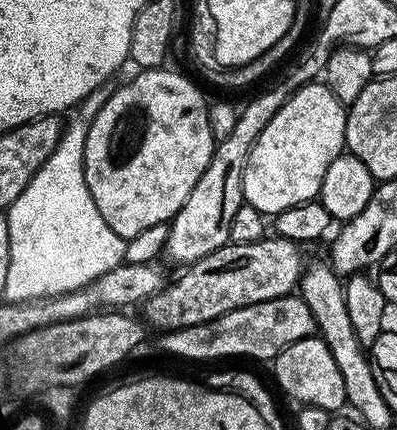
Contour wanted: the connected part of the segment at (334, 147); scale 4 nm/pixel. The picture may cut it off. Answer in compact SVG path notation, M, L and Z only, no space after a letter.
M326 82L306 83L305 86L289 95L285 105L277 109L273 121L269 121L265 129L261 129L257 141L251 146L251 152L243 170L243 202L257 209L264 217L274 217L293 205L318 200L321 181L325 181L325 169L329 169L329 165L338 155L344 154L346 124L347 113L344 104L339 103L337 97L333 97Z

